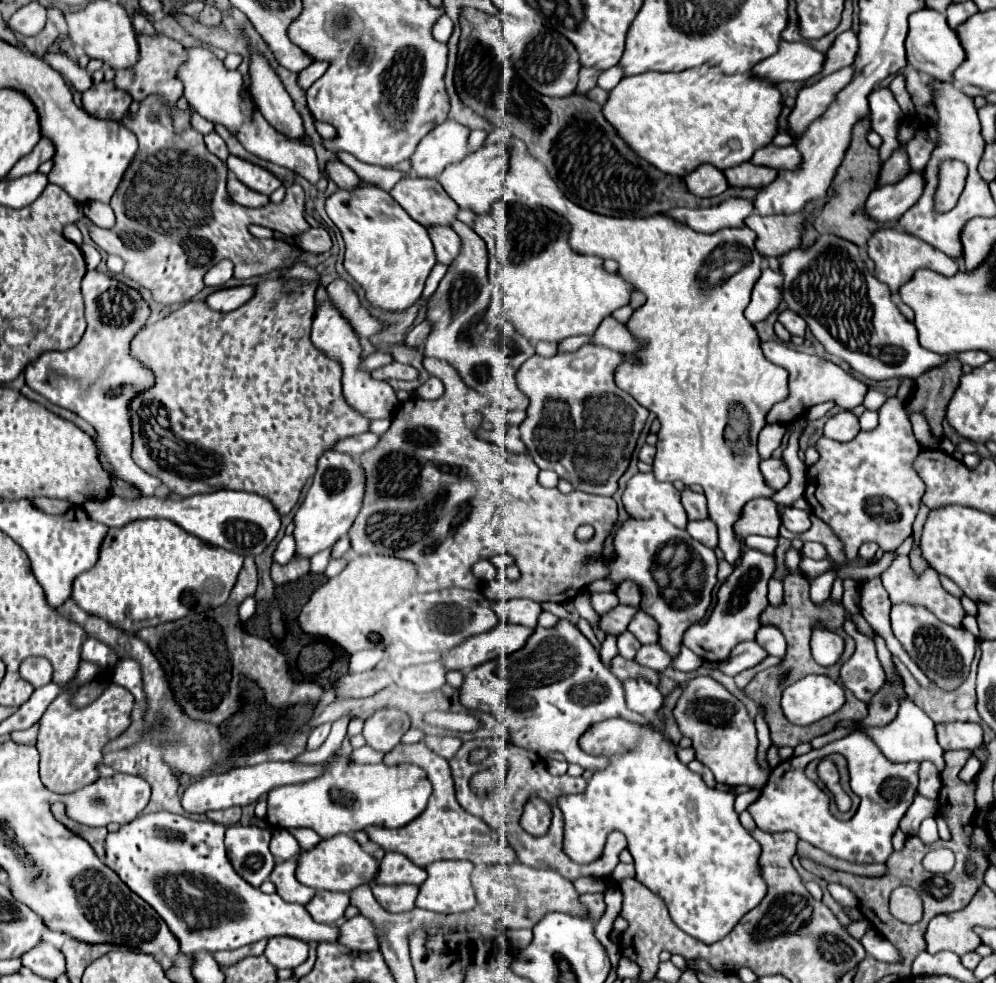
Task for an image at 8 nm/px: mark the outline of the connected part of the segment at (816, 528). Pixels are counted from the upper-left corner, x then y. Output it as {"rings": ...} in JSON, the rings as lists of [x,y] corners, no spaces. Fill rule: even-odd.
{"rings":[[[812,514],[810,518],[812,518],[812,528],[810,528],[808,532],[804,532],[804,534],[794,534],[781,524],[779,536],[790,541],[798,539],[802,542],[808,542],[808,540],[820,542],[820,544],[828,550],[828,556],[830,556],[834,562],[838,562],[840,566],[850,566],[850,560],[848,560],[846,554],[844,554],[844,544],[842,544],[842,540],[834,534],[834,530],[832,530],[826,522],[822,522],[818,516]]]}

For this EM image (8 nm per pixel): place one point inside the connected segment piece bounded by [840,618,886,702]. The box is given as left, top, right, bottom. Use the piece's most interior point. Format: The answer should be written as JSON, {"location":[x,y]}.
{"location":[863,674]}

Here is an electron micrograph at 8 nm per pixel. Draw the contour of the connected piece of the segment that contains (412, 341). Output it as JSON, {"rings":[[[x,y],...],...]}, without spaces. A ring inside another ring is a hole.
{"rings":[[[430,320],[420,322],[418,326],[414,326],[414,328],[410,330],[410,334],[408,334],[408,338],[406,338],[406,346],[410,346],[410,348],[422,346],[430,332],[432,332],[432,322],[430,322]]]}

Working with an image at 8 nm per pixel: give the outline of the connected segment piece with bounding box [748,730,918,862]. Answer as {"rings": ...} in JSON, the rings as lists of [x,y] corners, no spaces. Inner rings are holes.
{"rings":[[[854,730],[852,734],[830,742],[820,750],[810,750],[804,756],[786,760],[776,766],[760,798],[748,808],[748,812],[752,814],[756,826],[764,832],[790,830],[800,840],[850,862],[886,862],[886,858],[892,854],[892,834],[906,814],[908,804],[912,804],[916,788],[918,762],[890,762],[866,732]],[[830,748],[838,748],[836,752],[846,758],[850,787],[861,799],[858,812],[850,822],[836,820],[829,810],[830,796],[804,776],[804,766],[812,760],[828,757]]]}

